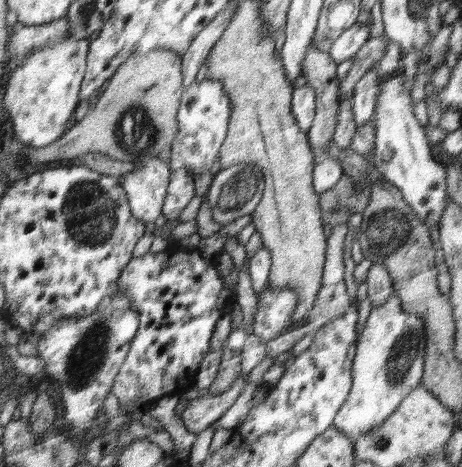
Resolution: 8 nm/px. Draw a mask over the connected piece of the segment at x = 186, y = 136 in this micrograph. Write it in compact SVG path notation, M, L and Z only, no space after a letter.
M206 75L203 81L195 81L185 93L183 103L180 105L180 129L168 154L170 170L185 167L193 176L209 171L219 160L220 149L227 139L231 115L232 101L221 81L211 81L209 75Z

